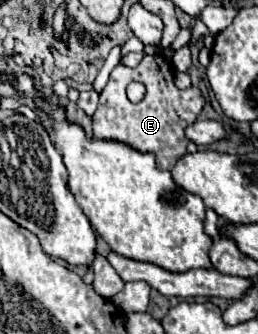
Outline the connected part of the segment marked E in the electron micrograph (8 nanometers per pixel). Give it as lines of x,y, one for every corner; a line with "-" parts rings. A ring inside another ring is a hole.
148,55
134,69
118,65
110,75
108,85
100,93
100,105
92,115
94,139
112,139
126,143
140,153
154,153
156,167
160,171
170,171
176,161
186,155
188,139
184,137
184,129
196,121
198,113
204,107
200,89
190,87
180,91
174,85
172,71
172,63
162,55
-
132,81
140,81
146,85
146,97
140,103
130,103
126,97
126,85

